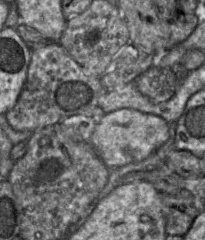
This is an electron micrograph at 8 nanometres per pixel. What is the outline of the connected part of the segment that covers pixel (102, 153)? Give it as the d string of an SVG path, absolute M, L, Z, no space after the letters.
M118 109L105 113L94 132L89 144L108 169L140 162L162 146L169 137L169 123L163 118L134 109Z

